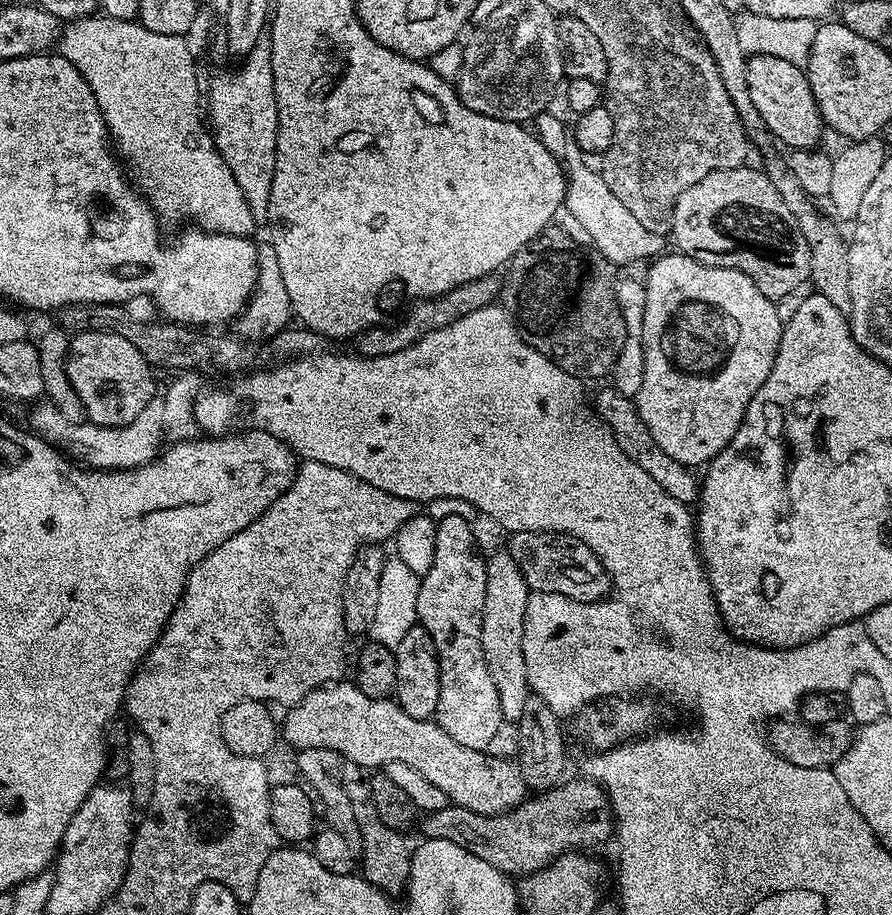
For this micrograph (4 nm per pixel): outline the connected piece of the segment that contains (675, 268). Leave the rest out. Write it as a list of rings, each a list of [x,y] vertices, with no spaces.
[[[663,254],[653,259],[650,264],[652,269],[649,270],[648,276],[643,277],[644,289],[646,290],[646,314],[642,320],[642,346],[646,358],[646,374],[642,382],[642,390],[638,390],[634,401],[642,422],[645,423],[654,441],[658,442],[658,446],[666,454],[670,454],[671,458],[674,458],[676,462],[684,464],[685,467],[691,470],[696,470],[699,464],[701,466],[711,464],[718,453],[726,450],[730,438],[734,438],[734,434],[738,430],[738,426],[742,422],[754,394],[758,394],[762,382],[766,382],[766,378],[772,372],[776,351],[780,345],[782,325],[778,318],[775,303],[770,298],[766,298],[766,294],[762,294],[762,290],[758,290],[758,286],[746,274],[742,274],[733,268],[706,266],[702,262],[683,254],[670,255]]]

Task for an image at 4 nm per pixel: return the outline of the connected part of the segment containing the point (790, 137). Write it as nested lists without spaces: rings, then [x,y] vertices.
[[[748,56],[748,73],[746,82],[750,90],[750,99],[758,114],[762,114],[762,122],[769,133],[777,141],[789,144],[789,149],[815,149],[820,140],[822,121],[812,87],[808,81],[808,73],[794,62],[786,62],[773,56]]]

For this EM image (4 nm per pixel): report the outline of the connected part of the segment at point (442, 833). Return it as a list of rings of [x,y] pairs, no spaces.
[[[565,779],[547,792],[525,798],[517,808],[500,816],[483,816],[455,806],[429,812],[423,817],[423,835],[430,840],[446,838],[446,842],[455,842],[509,878],[531,876],[569,850],[588,850],[591,844],[613,839],[614,817],[608,793],[597,781],[583,779]]]

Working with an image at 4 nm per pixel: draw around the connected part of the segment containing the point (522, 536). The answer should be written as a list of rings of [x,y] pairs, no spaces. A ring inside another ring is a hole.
[[[514,532],[507,539],[506,550],[533,593],[553,592],[577,604],[594,604],[609,595],[610,581],[602,562],[581,540],[554,532]]]

